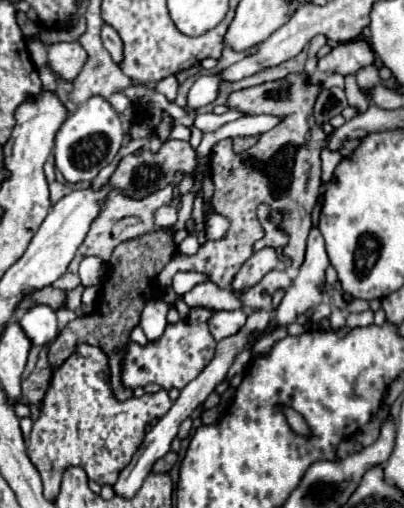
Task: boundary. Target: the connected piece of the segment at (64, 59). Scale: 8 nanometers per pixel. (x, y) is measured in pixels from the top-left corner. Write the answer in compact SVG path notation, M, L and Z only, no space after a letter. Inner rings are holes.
M79 42L53 44L49 46L47 54L49 54L51 70L65 80L75 80L75 76L81 72L81 68L87 62L87 52Z

